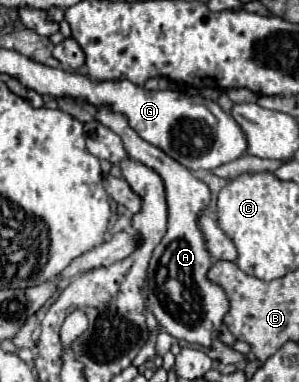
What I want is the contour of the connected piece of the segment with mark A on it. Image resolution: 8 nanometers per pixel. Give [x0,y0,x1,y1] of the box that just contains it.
[96,107,230,347]

